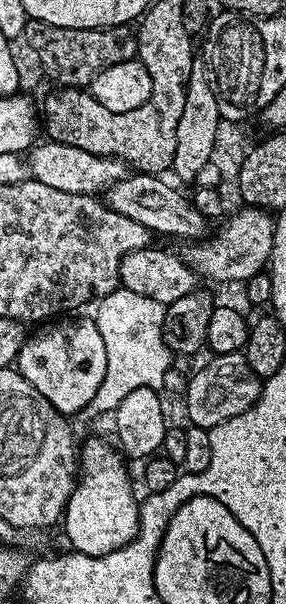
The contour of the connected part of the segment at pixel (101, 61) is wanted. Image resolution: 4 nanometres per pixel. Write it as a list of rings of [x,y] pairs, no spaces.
[[[29,20],[24,29],[23,41],[36,53],[40,66],[48,78],[64,88],[84,88],[94,76],[119,62],[131,62],[138,54],[138,38],[127,34],[124,28],[62,28],[54,24]]]

